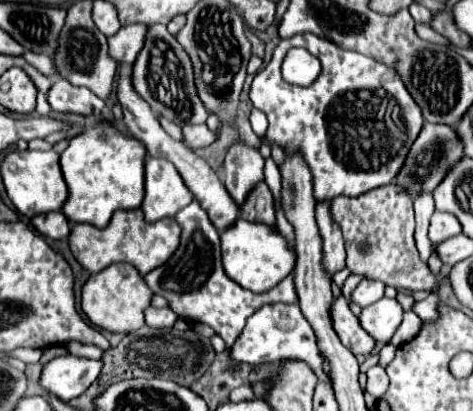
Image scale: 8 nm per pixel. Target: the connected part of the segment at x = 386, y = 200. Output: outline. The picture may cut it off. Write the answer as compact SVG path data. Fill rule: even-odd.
M383 185L371 189L359 197L335 197L329 201L331 217L343 231L347 249L347 269L353 275L365 279L377 279L395 289L431 291L437 285L437 277L419 259L415 249L415 219L413 219L413 199L405 189L397 185Z

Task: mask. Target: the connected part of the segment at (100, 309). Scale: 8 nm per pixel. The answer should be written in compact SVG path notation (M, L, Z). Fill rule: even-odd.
M115 263L107 269L91 275L81 289L81 309L91 321L91 325L111 331L111 333L129 333L145 325L143 311L149 307L153 291L145 285L139 271L129 263Z

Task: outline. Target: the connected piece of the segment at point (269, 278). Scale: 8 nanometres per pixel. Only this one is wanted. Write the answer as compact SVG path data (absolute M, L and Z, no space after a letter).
M237 219L227 231L219 233L221 237L221 261L227 277L231 277L241 287L261 293L277 285L285 275L293 271L295 255L289 251L285 237L267 225L249 223L245 219Z

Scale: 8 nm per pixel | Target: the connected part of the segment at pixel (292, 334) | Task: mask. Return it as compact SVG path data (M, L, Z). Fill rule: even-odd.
M271 303L271 305L259 307L247 319L243 333L229 349L229 359L235 365L239 365L239 363L259 365L259 363L273 363L279 359L303 359L313 367L319 381L325 381L331 385L329 375L323 371L323 357L317 349L315 333L311 329L311 325L307 323L307 319L303 319L303 313L299 311L297 303L289 303L289 305L287 303Z

